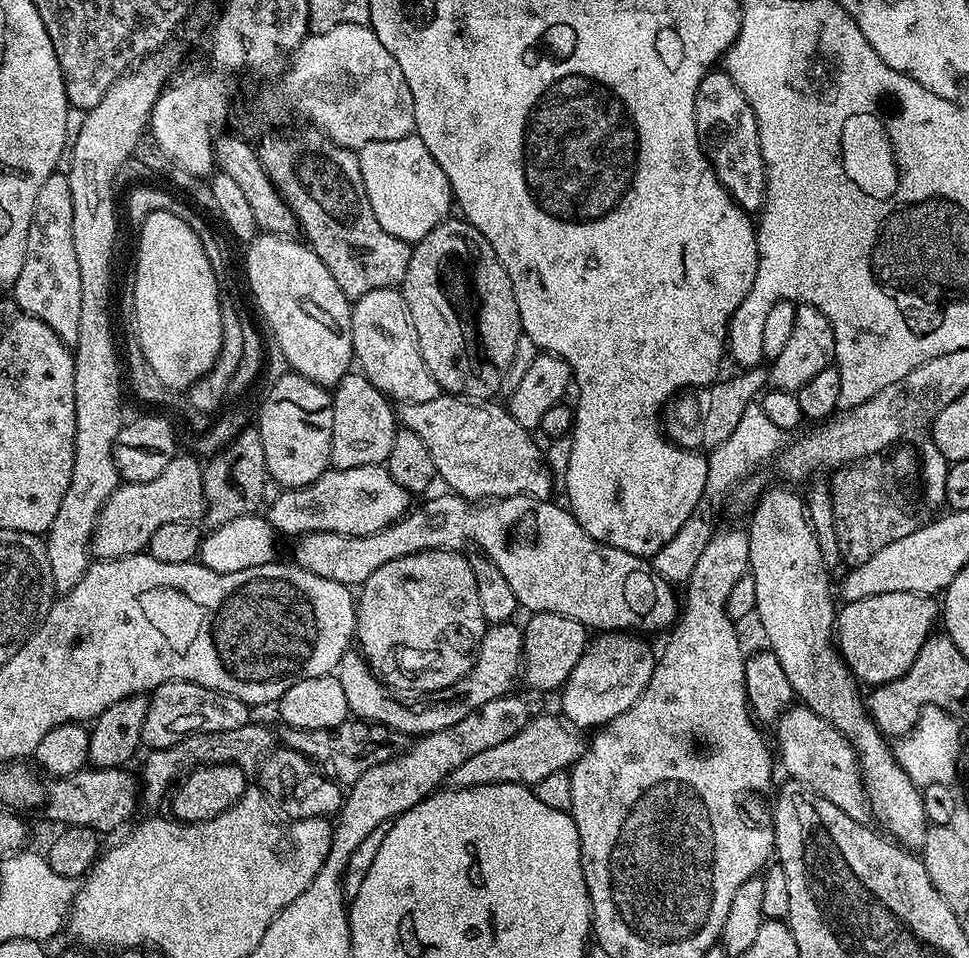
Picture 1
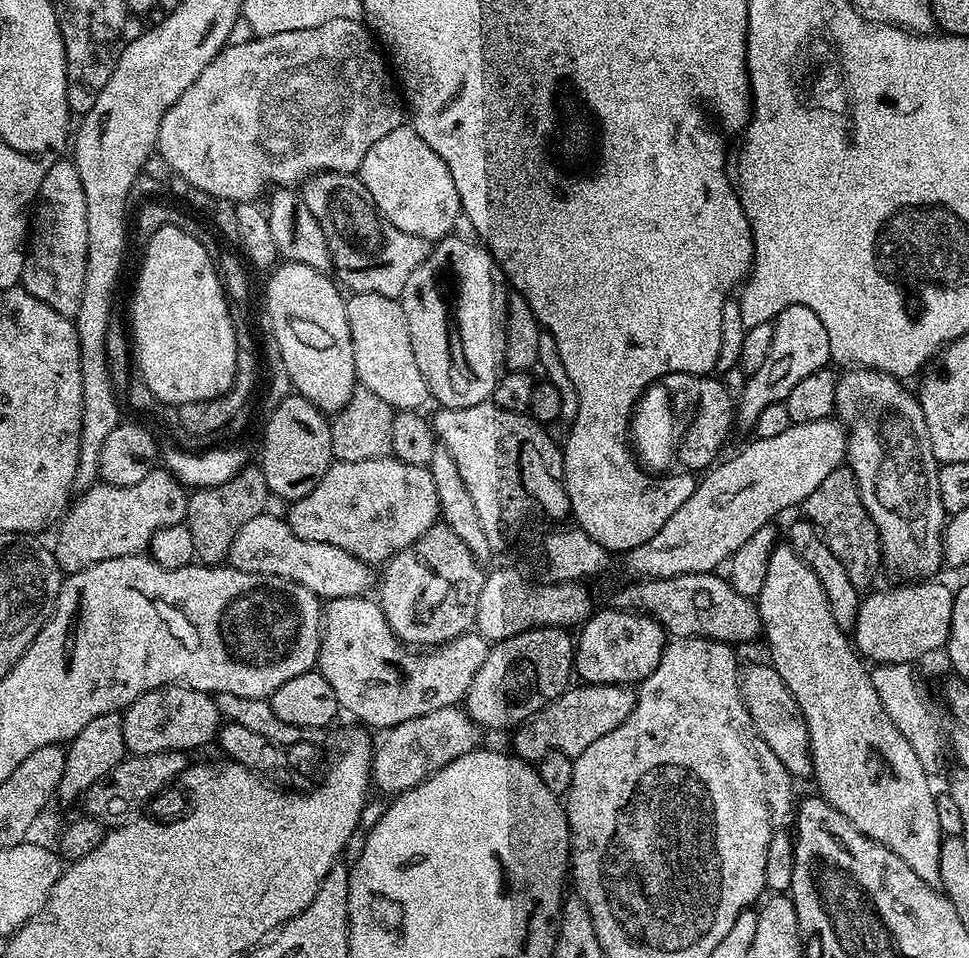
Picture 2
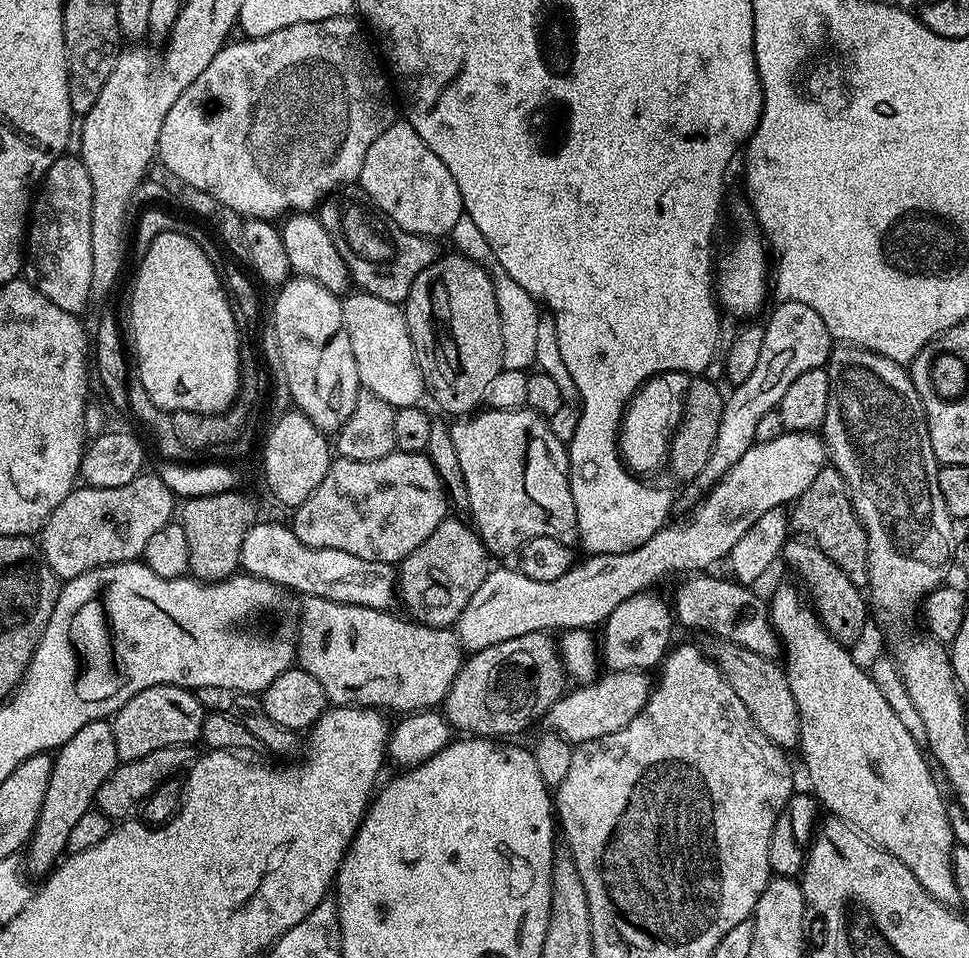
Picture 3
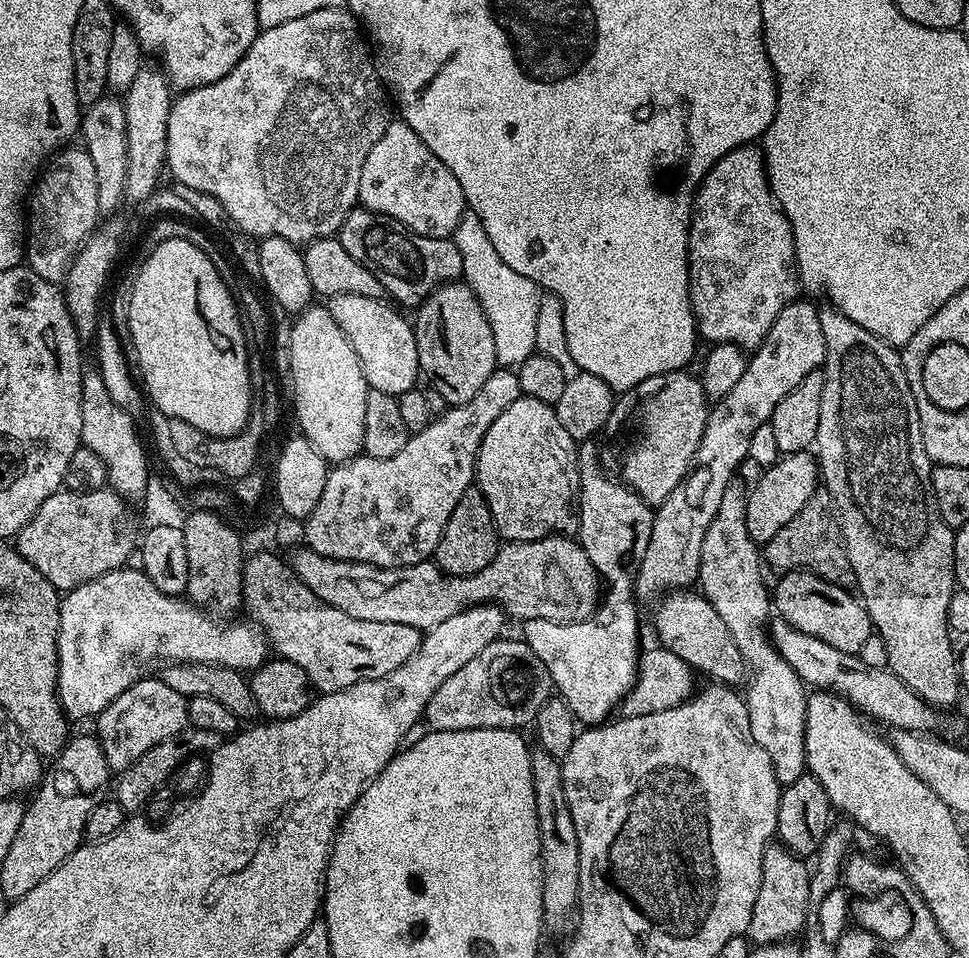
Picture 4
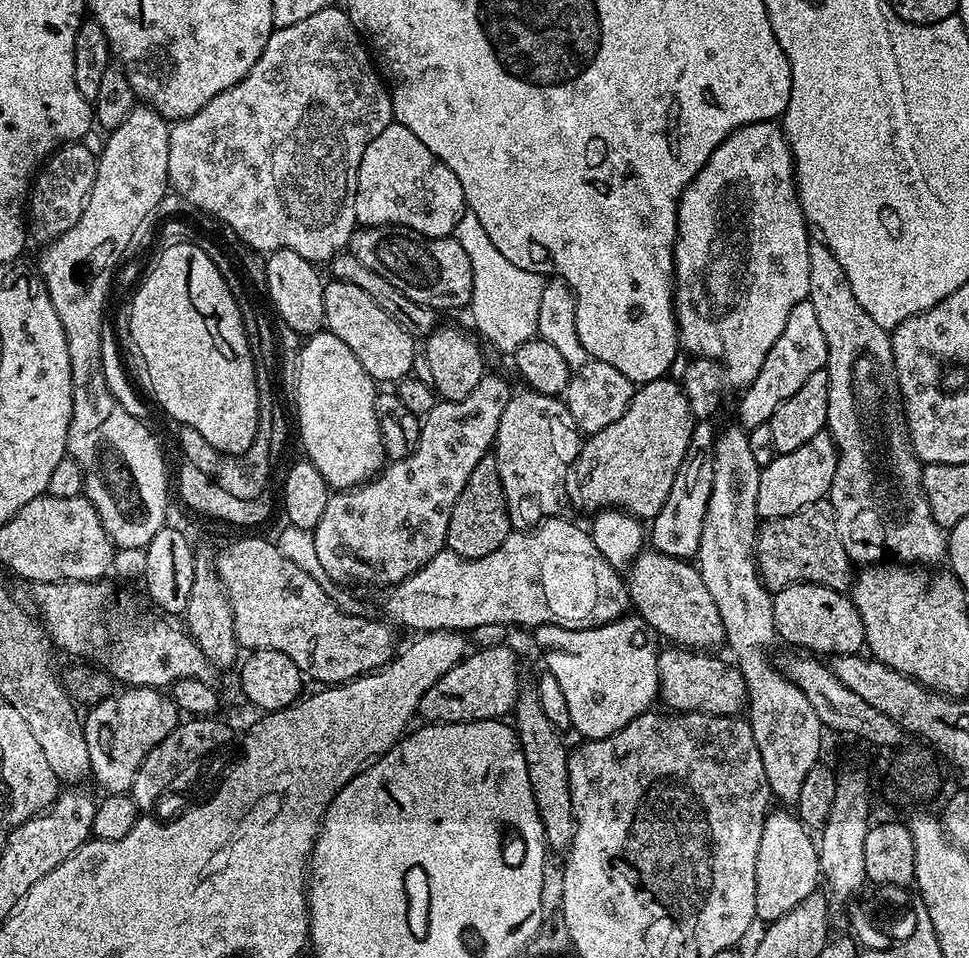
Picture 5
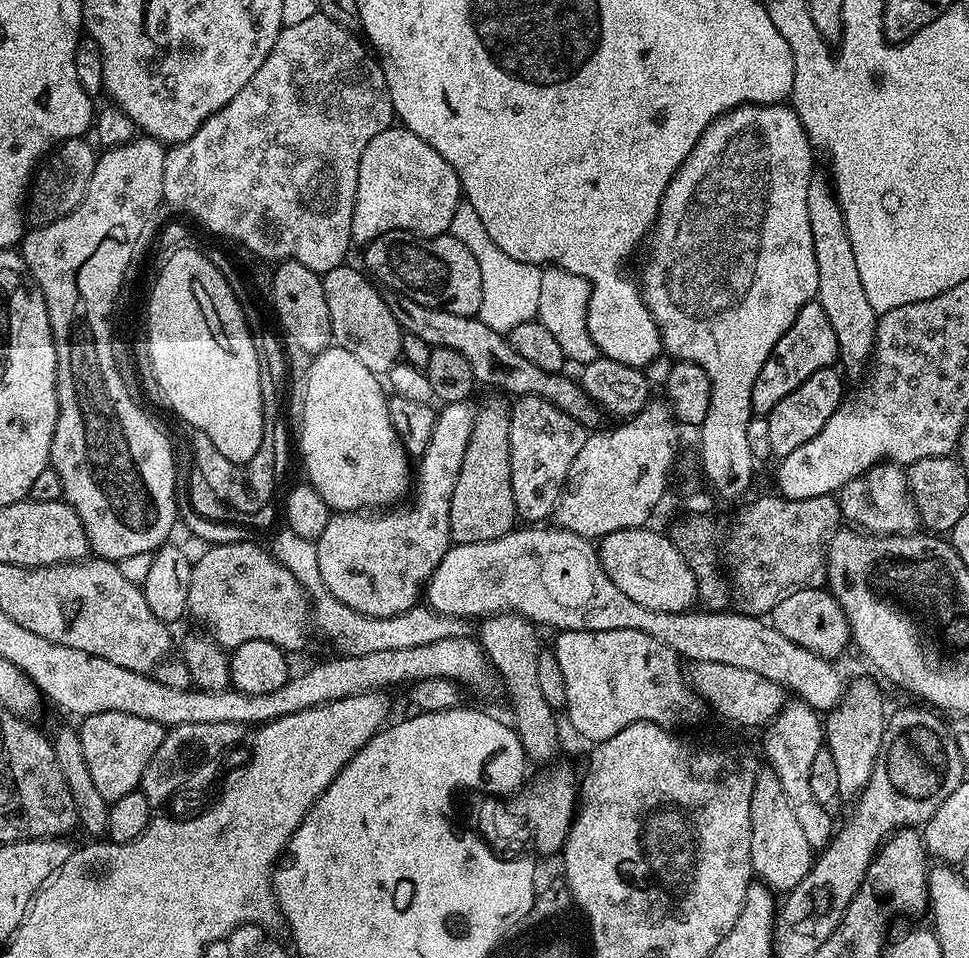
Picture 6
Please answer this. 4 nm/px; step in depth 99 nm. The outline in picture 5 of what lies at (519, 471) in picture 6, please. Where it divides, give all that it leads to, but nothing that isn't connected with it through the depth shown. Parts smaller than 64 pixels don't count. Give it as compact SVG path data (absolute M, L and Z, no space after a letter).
M531 390L517 391L510 398L510 402L506 406L506 410L502 414L502 418L498 422L498 434L494 441L494 455L496 458L496 465L498 466L498 478L502 480L502 490L506 498L506 510L508 517L512 523L513 529L516 530L531 530L536 528L543 522L549 520L551 516L559 516L565 510L564 507L568 504L568 496L570 500L570 473L573 471L577 458L580 456L580 446L582 443L582 433L575 424L574 418L571 417L570 410L563 399L559 396L547 396L546 394L538 394Z

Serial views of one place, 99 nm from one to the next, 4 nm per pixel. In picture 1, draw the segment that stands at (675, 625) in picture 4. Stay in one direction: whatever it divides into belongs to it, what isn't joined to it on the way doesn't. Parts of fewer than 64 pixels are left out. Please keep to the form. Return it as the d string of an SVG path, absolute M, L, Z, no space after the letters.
M799 702L785 707L779 716L780 721L776 724L776 744L780 747L779 763L780 760L784 763L785 770L800 783L797 785L834 802L834 806L838 806L838 810L842 810L850 818L863 821L864 812L866 816L866 797L860 778L859 761L852 745L832 724L826 723L821 716Z

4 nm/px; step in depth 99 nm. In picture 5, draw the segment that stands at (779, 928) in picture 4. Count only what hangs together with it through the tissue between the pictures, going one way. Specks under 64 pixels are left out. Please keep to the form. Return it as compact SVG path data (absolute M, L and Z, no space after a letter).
M769 811L762 826L762 842L758 842L754 870L756 920L760 922L771 922L782 918L782 914L790 914L790 910L813 895L821 883L817 841L813 833L800 823L799 816L788 812Z

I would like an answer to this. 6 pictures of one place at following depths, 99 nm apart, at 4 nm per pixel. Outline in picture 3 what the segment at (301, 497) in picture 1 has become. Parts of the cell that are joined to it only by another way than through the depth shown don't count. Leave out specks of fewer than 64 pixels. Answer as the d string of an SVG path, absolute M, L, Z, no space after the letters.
M391 452L386 458L374 462L358 462L343 458L333 459L326 470L326 478L318 482L318 490L306 498L299 508L295 509L293 520L290 520L292 532L311 548L342 550L370 562L382 562L393 566L399 565L411 552L418 550L430 534L449 515L448 496L444 493L445 481L440 479L439 472L424 452Z

